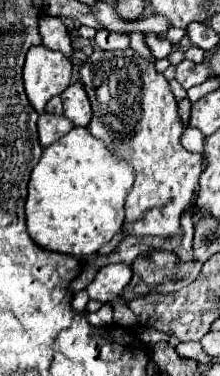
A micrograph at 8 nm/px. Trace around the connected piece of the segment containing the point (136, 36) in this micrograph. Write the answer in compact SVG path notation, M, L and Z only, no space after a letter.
M131 32L128 33L130 38L130 47L134 49L134 51L138 51L142 57L146 57L146 59L150 59L150 53L146 51L146 43L144 43L144 36L140 32Z

